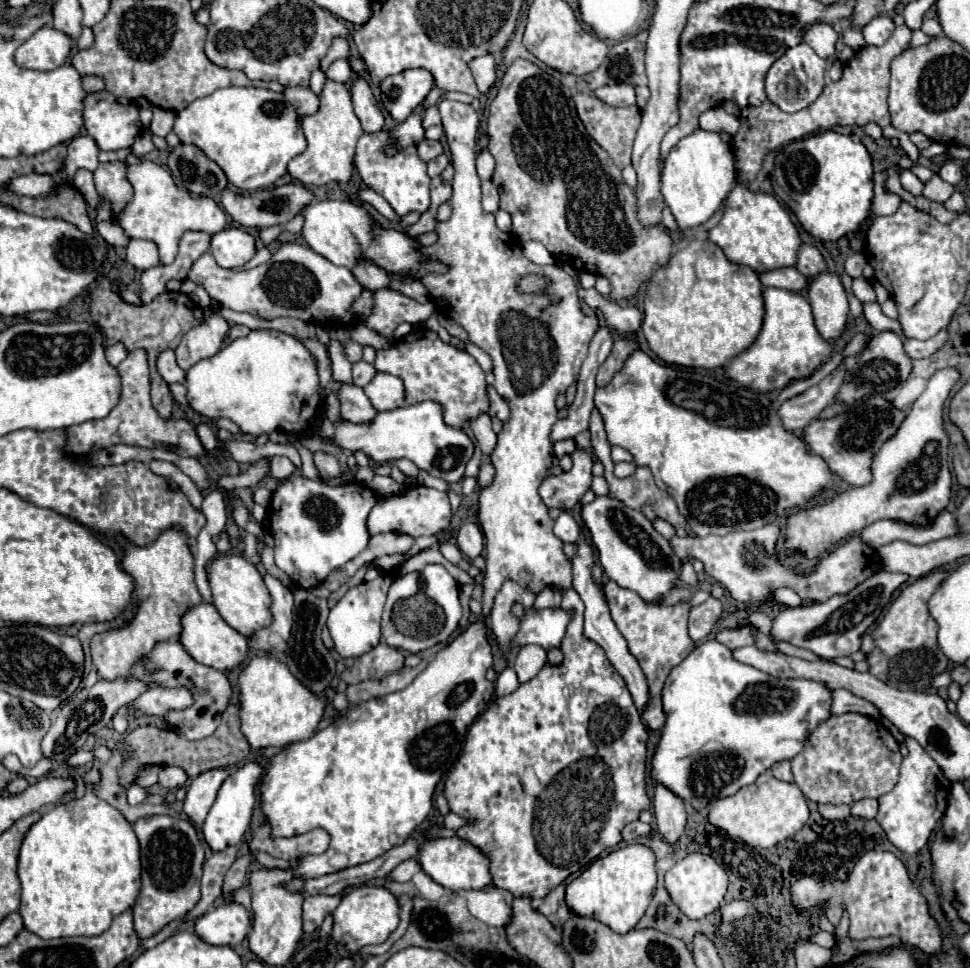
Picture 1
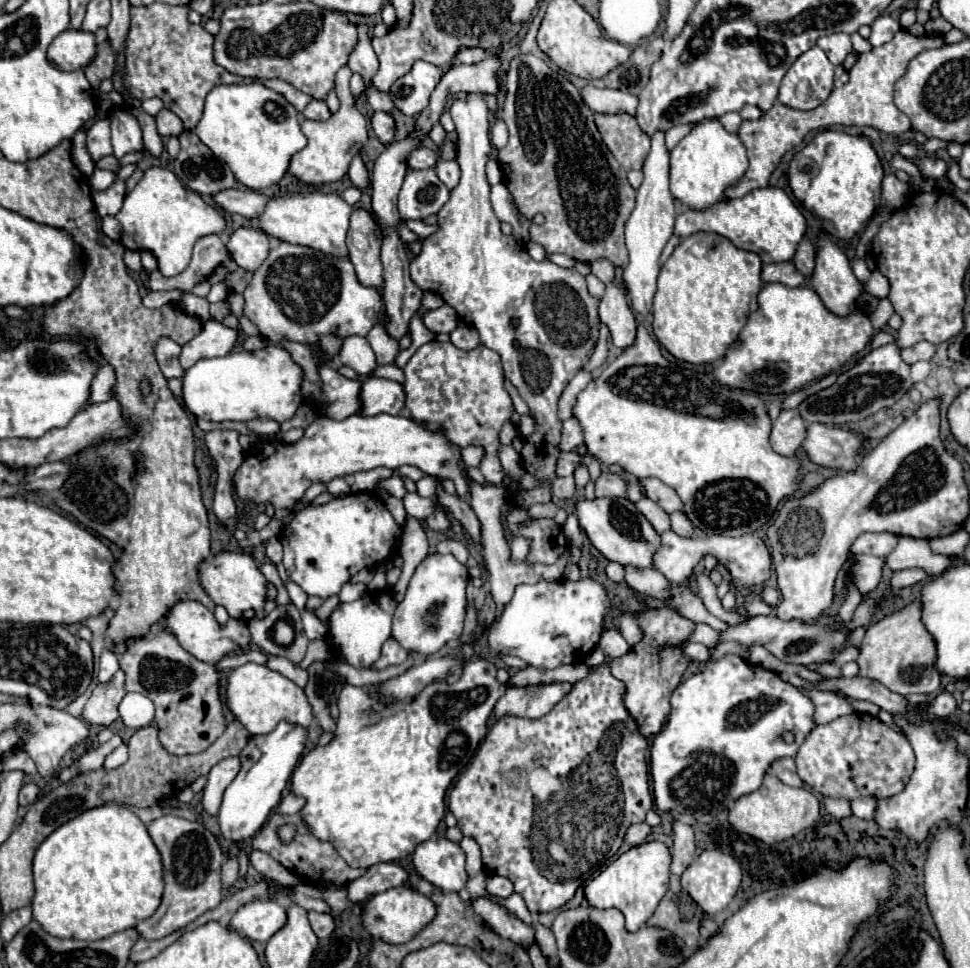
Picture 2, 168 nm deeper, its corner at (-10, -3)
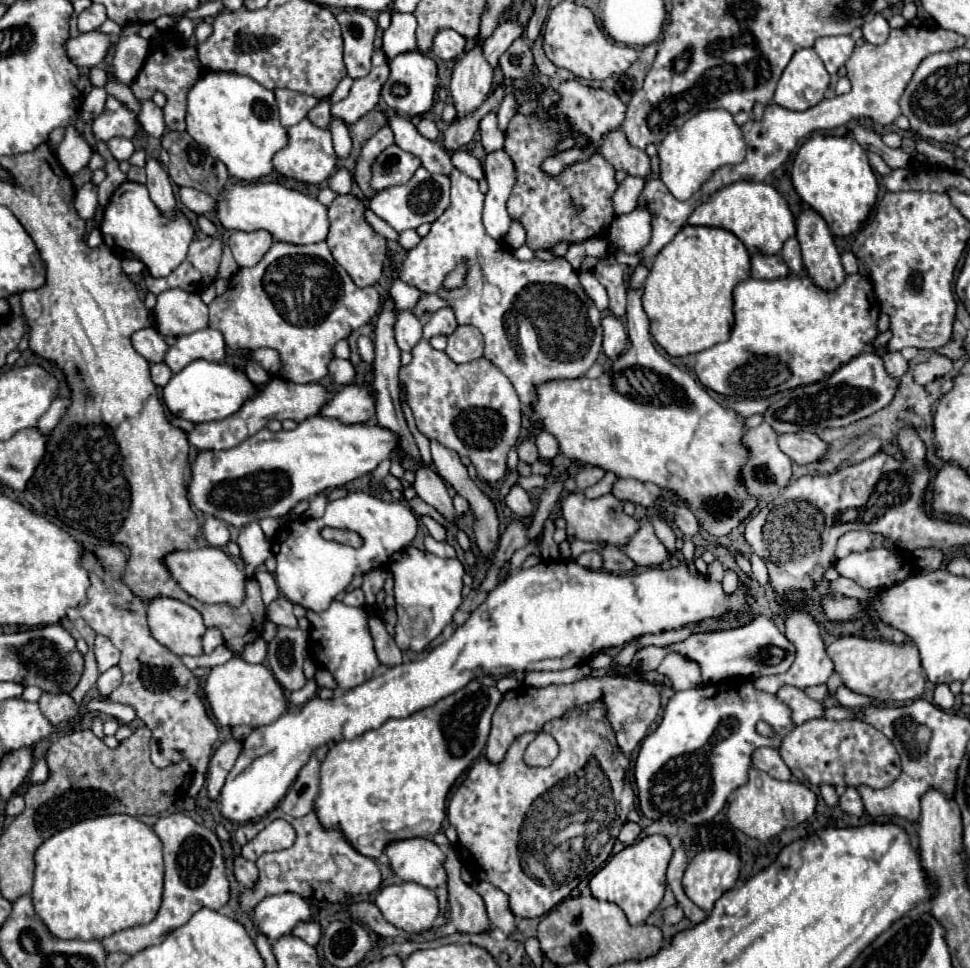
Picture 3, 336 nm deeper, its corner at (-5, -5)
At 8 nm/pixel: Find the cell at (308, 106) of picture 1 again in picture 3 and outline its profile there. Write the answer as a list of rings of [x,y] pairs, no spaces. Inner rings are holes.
[[[321,100],[309,114],[307,118],[319,126],[319,128],[329,128],[329,122],[331,122],[331,104],[329,100]]]

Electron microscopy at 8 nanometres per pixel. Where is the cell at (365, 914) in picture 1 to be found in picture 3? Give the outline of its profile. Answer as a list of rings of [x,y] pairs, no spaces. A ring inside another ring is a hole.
[[[413,882],[385,886],[375,904],[387,922],[405,932],[429,930],[439,914],[435,892]]]

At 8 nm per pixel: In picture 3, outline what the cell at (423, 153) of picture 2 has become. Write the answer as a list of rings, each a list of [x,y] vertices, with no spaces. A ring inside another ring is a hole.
[[[389,146],[385,148],[375,162],[371,164],[371,188],[375,192],[385,190],[389,186],[405,184],[413,178],[415,170],[421,166],[421,160],[399,146]]]

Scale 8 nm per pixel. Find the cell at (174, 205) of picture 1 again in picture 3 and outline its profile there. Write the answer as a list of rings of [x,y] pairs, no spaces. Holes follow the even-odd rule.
[[[123,182],[113,192],[99,230],[103,234],[103,242],[115,256],[141,260],[155,278],[171,274],[185,260],[189,242],[195,236],[195,228],[181,212],[177,212],[177,218],[161,218],[161,214],[157,214],[157,206],[153,206],[149,198],[147,188],[137,182]]]

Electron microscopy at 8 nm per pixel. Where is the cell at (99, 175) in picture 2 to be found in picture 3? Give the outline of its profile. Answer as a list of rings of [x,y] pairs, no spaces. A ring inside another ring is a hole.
[[[87,182],[81,190],[75,194],[75,210],[83,220],[91,220],[97,210],[97,186]]]

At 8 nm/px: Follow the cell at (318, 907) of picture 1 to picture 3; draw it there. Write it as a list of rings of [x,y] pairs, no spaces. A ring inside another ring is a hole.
[[[313,920],[313,922],[305,922],[301,926],[297,926],[293,932],[291,932],[295,938],[301,938],[305,940],[307,944],[315,946],[319,942],[319,936],[321,936],[321,928],[319,928],[319,922]]]

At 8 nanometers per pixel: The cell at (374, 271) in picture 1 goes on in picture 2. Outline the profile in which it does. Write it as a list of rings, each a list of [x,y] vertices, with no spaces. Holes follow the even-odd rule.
[[[356,208],[350,218],[350,232],[346,238],[350,250],[350,262],[356,268],[360,284],[378,290],[384,286],[380,242],[382,242],[382,234],[374,218],[366,210]]]

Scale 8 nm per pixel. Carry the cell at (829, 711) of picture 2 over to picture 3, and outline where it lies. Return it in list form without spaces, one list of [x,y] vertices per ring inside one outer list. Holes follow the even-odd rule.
[[[783,686],[777,692],[777,698],[791,710],[793,724],[803,724],[813,718],[821,718],[823,706],[815,700],[811,700],[803,690],[797,690],[795,686]]]

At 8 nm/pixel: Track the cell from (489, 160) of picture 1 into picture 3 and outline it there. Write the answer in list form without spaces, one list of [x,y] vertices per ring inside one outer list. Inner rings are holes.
[[[461,150],[461,152],[455,154],[455,168],[461,170],[463,174],[475,178],[475,180],[481,180],[485,176],[481,162],[475,156],[471,156],[469,152],[465,152],[465,150]]]

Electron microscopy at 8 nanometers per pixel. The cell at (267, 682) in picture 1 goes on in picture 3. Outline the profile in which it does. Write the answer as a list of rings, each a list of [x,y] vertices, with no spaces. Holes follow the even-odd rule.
[[[231,658],[221,666],[211,668],[205,680],[205,698],[215,720],[221,726],[265,726],[275,722],[287,710],[287,698],[277,680],[263,664],[249,664],[243,658]]]

